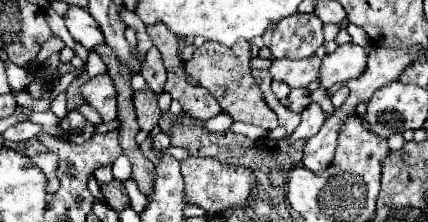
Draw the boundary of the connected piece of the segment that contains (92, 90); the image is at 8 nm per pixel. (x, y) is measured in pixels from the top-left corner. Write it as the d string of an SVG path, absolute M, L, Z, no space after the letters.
M107 72L83 84L81 94L87 100L87 104L91 104L103 116L105 122L111 122L117 118L117 90Z

